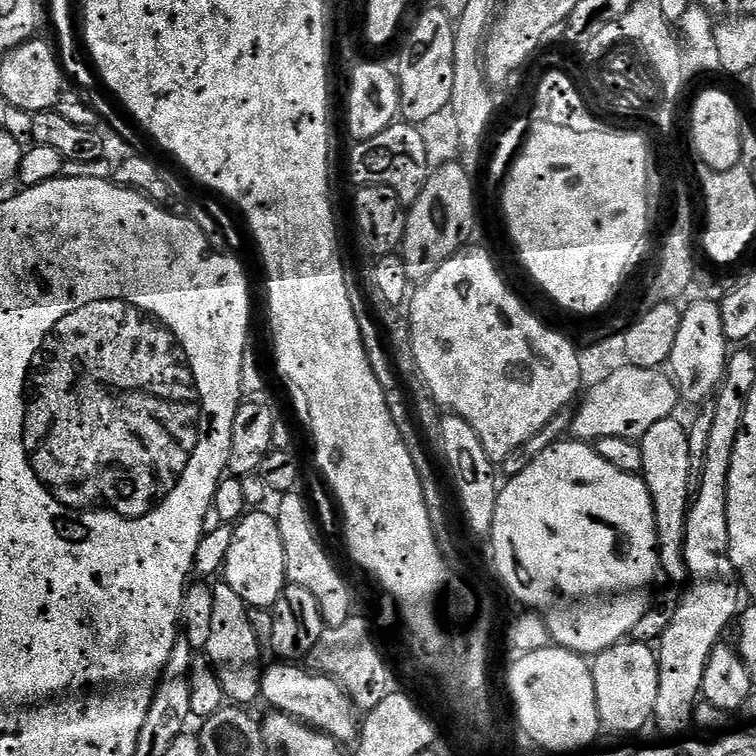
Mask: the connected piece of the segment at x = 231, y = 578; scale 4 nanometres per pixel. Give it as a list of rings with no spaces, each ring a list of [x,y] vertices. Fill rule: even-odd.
[[[252,510],[240,517],[231,529],[232,541],[224,556],[223,583],[238,594],[249,608],[272,609],[289,583],[286,570],[286,550],[282,546],[282,534],[278,534],[278,522],[268,510]]]

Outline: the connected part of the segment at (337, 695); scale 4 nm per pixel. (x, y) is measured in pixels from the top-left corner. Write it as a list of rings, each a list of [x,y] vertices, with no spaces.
[[[275,662],[263,669],[260,674],[260,695],[263,703],[268,703],[269,709],[284,712],[287,716],[292,716],[295,720],[301,720],[303,724],[308,724],[311,728],[316,729],[317,732],[324,732],[332,737],[337,744],[341,746],[351,745],[353,741],[359,737],[360,725],[362,723],[361,717],[358,715],[358,709],[352,703],[351,698],[344,693],[344,687],[338,681],[332,679],[331,676],[325,676],[319,670],[311,670],[307,672],[306,669],[300,668],[299,663],[296,662]]]

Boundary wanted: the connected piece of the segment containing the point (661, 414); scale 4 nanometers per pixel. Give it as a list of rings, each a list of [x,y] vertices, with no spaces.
[[[633,364],[625,365],[619,365],[606,379],[587,391],[588,396],[584,404],[571,419],[570,432],[575,439],[595,442],[603,437],[626,437],[627,440],[637,441],[644,436],[650,426],[654,426],[655,422],[667,420],[675,413],[673,411],[676,404],[678,405],[678,393],[675,381],[665,371]]]

